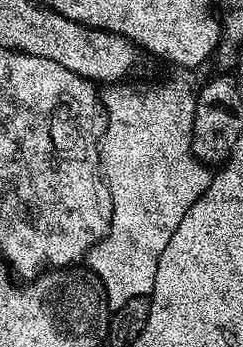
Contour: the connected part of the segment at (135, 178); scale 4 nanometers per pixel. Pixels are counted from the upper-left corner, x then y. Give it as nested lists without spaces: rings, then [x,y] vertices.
[[[179,81],[151,85],[148,89],[131,84],[108,84],[107,93],[105,89],[102,94],[103,108],[107,110],[107,129],[99,140],[99,163],[113,199],[113,219],[110,231],[87,252],[85,258],[86,268],[103,284],[112,310],[120,309],[129,303],[129,299],[147,297],[155,290],[161,251],[165,251],[169,239],[173,239],[173,231],[181,227],[185,211],[197,203],[213,176],[212,170],[195,157],[191,146],[195,93]]]

